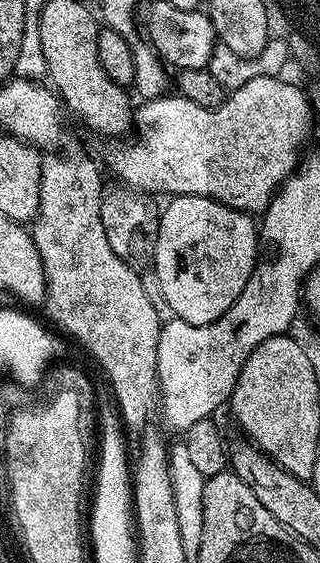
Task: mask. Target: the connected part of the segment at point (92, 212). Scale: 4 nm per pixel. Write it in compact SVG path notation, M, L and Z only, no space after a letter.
M63 153L60 157L51 157L55 155L47 155L43 157L43 166L41 167L41 199L39 200L39 212L36 213L33 224L30 226L29 232L31 238L35 241L35 246L37 247L37 251L41 255L41 263L45 267L45 279L47 280L47 296L52 298L52 301L55 301L56 312L59 317L63 319L63 323L67 325L68 329L71 329L70 338L74 337L76 334L79 334L79 337L83 338L84 344L82 348L84 350L89 351L95 356L95 361L97 364L103 368L103 373L107 376L107 381L111 386L109 386L110 392L113 394L113 400L116 405L119 406L119 415L123 418L124 426L128 430L131 429L139 429L143 424L147 421L147 416L151 413L151 408L154 410L159 403L159 376L157 375L157 339L159 338L159 331L161 328L161 319L157 315L157 311L153 311L153 303L149 303L149 295L145 295L145 287L143 286L142 276L136 270L133 270L128 267L127 264L124 263L121 259L117 259L117 255L113 255L113 247L109 247L109 239L105 239L105 227L101 227L101 203L99 202L103 198L103 194L105 192L105 184L103 185L103 177L104 174L101 172L99 174L99 169L94 165L93 162L90 161L89 158L86 157L83 153Z

